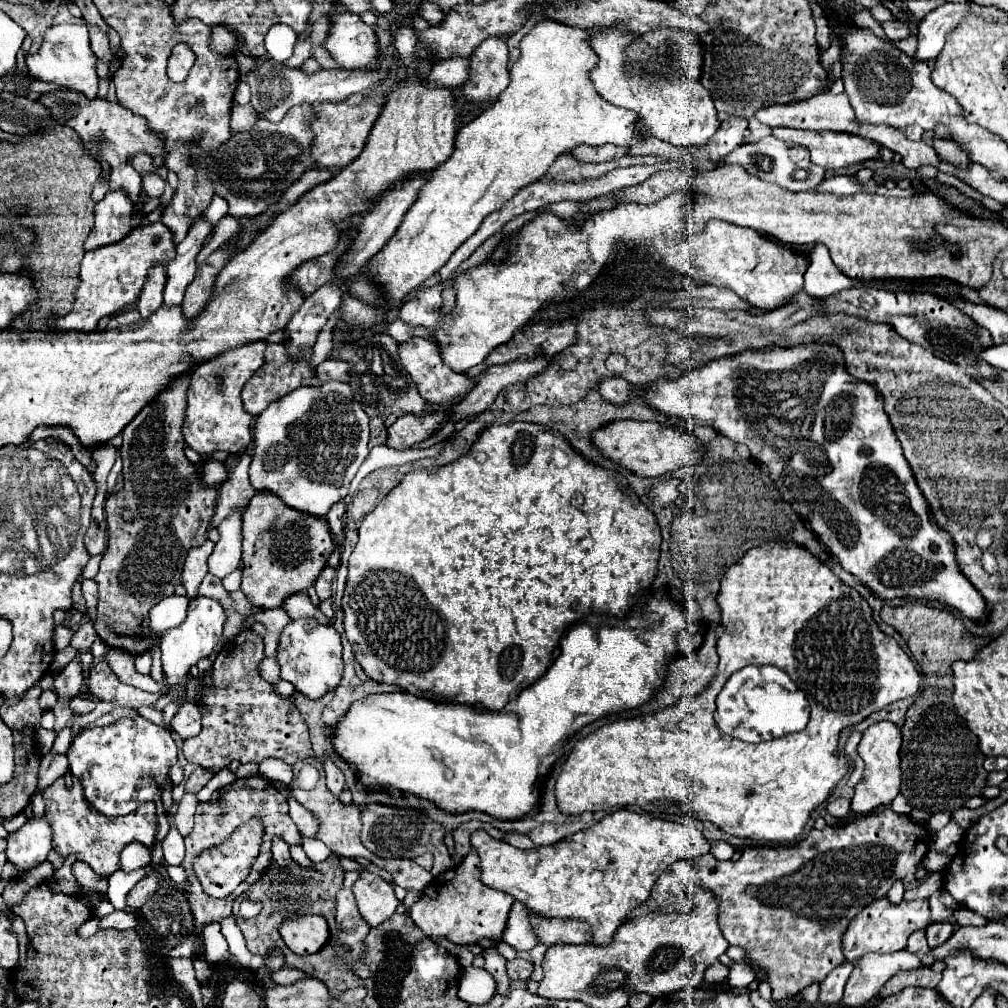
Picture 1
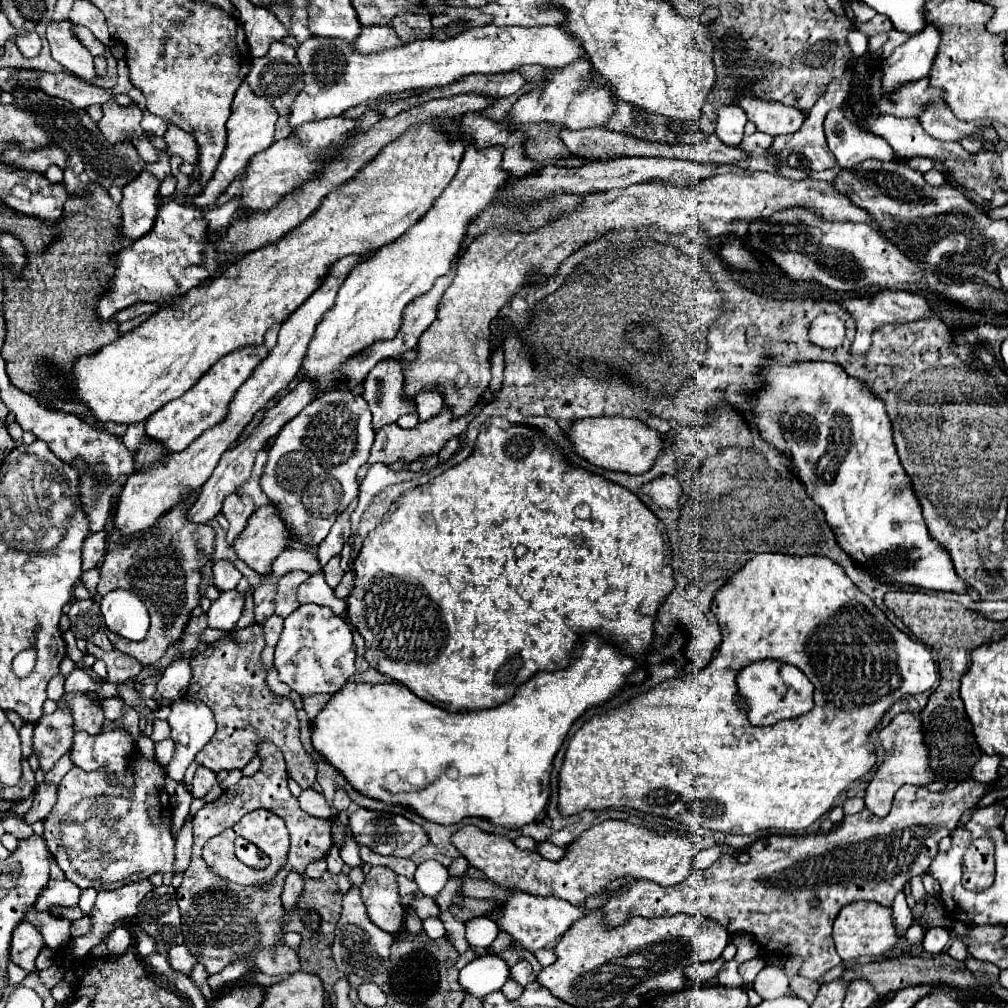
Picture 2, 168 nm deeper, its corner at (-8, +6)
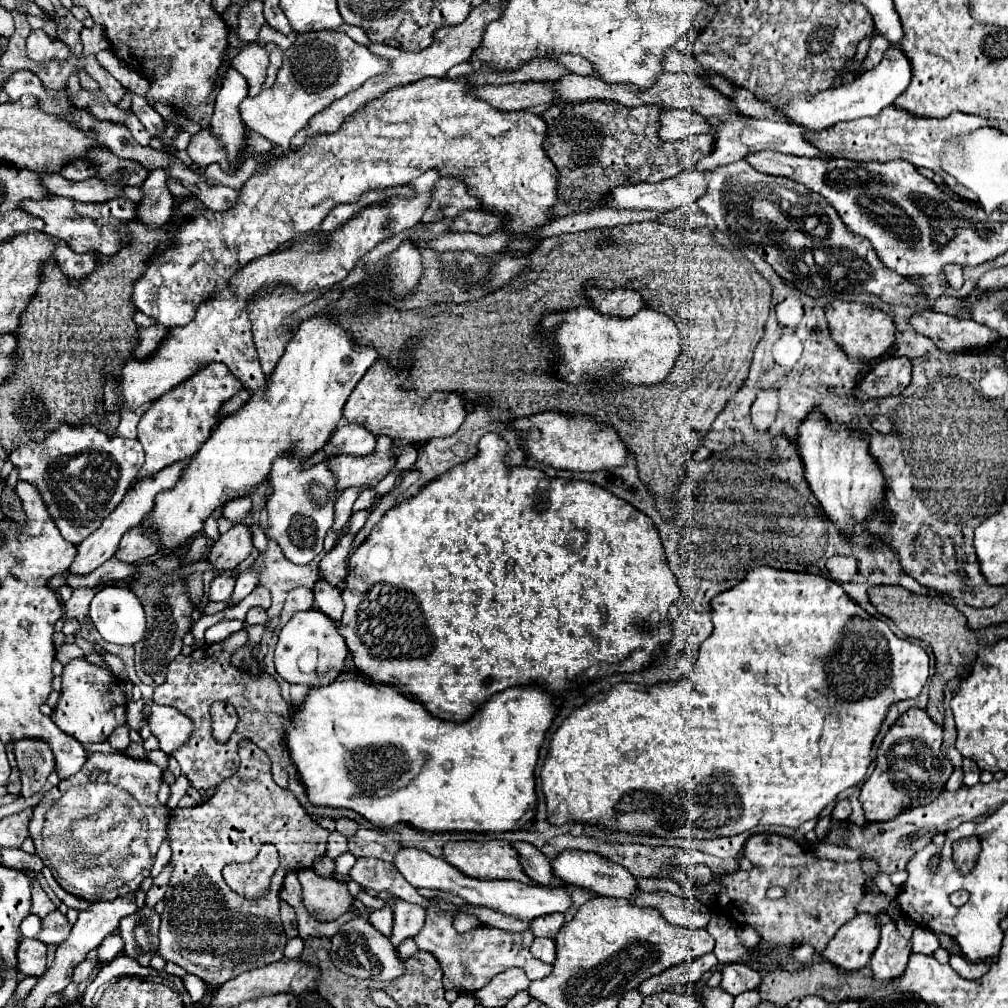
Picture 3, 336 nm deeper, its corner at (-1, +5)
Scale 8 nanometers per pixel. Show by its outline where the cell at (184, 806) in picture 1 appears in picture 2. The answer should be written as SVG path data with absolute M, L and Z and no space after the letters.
M188 817L176 837L176 871L184 871L190 863L190 851L192 851L192 817Z

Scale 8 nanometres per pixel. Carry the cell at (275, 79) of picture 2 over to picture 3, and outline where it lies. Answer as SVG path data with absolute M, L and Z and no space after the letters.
M265 44L267 52L269 52L269 68L267 68L267 80L263 84L263 88L269 88L275 80L277 70L281 68L281 60L283 60L283 50L279 50L275 44Z

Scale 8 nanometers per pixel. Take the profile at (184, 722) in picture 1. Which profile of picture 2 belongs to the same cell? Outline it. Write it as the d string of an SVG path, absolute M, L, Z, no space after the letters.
M174 701L168 723L172 729L170 737L176 741L176 753L166 767L166 775L182 783L194 755L212 739L216 723L212 711L202 701Z

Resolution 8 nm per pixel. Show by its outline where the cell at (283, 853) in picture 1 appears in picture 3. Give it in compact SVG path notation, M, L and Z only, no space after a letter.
M281 902L281 922L283 922L287 938L289 940L295 938L297 936L297 916L295 916L295 910L287 902Z

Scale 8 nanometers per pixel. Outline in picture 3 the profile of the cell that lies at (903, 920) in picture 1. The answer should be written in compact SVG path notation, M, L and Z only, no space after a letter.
M857 914L851 922L839 928L839 934L835 934L821 956L839 970L853 972L869 964L871 954L877 948L877 940L879 928L875 924L875 916Z

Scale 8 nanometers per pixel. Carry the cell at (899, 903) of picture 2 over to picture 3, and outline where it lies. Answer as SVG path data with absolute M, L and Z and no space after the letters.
M895 922L885 924L881 928L881 942L869 962L873 978L883 982L883 980L891 980L891 978L901 976L905 972L909 952L911 952L911 942L905 940L897 932Z

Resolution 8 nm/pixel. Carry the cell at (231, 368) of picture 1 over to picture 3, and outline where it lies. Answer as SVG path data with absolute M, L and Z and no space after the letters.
M211 362L211 366L203 366L199 374L187 378L183 386L175 386L171 394L163 394L159 402L153 402L139 422L137 440L145 448L145 464L135 476L135 482L157 474L173 462L195 456L197 450L207 442L209 432L217 426L221 406L239 394L239 390L243 390L243 384L231 374L231 370L227 370L227 366L221 362Z

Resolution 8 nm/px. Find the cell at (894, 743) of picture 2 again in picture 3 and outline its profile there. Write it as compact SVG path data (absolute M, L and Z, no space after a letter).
M909 708L899 716L877 750L873 774L861 786L859 802L867 822L889 822L899 810L905 810L905 806L925 806L941 794L953 774L951 760L941 754L941 742L941 726L935 724L923 708Z

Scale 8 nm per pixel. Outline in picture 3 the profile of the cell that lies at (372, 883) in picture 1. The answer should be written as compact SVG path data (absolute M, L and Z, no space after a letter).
M391 908L373 910L367 920L369 920L371 926L377 928L381 934L385 934L385 936L391 934L391 926L393 926L393 912L391 912Z

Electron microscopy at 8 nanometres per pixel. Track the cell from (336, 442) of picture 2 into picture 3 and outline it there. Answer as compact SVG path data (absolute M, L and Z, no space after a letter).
M281 456L273 464L271 486L273 496L267 502L269 512L269 536L275 538L283 550L283 554L293 564L309 564L321 550L323 538L333 524L333 502L339 496L335 490L335 478L331 470L327 470L329 460L303 470L305 460L295 460L291 456Z

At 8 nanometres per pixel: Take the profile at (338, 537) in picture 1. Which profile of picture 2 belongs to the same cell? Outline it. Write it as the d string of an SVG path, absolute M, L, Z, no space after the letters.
M352 501L348 505L348 509L332 525L332 529L326 535L326 539L322 541L322 545L318 545L318 557L320 557L322 565L326 565L330 561L330 557L338 555L342 551L344 543L350 539L350 515L354 509L356 509L356 501Z

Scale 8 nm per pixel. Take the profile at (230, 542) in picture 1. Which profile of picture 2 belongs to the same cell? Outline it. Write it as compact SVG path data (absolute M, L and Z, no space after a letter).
M222 559L222 561L216 561L214 567L214 585L220 589L220 591L230 591L230 589L236 589L238 581L242 579L242 573L236 569L236 565L228 559Z

